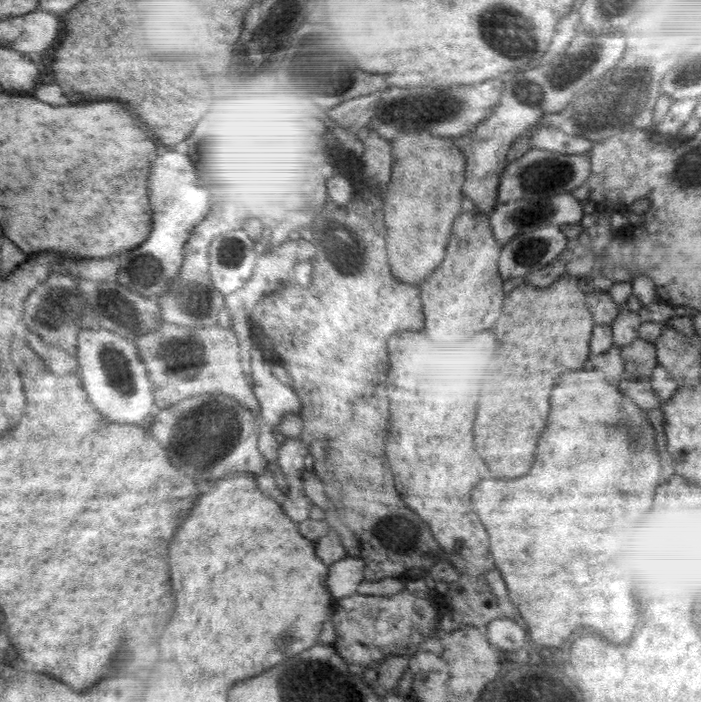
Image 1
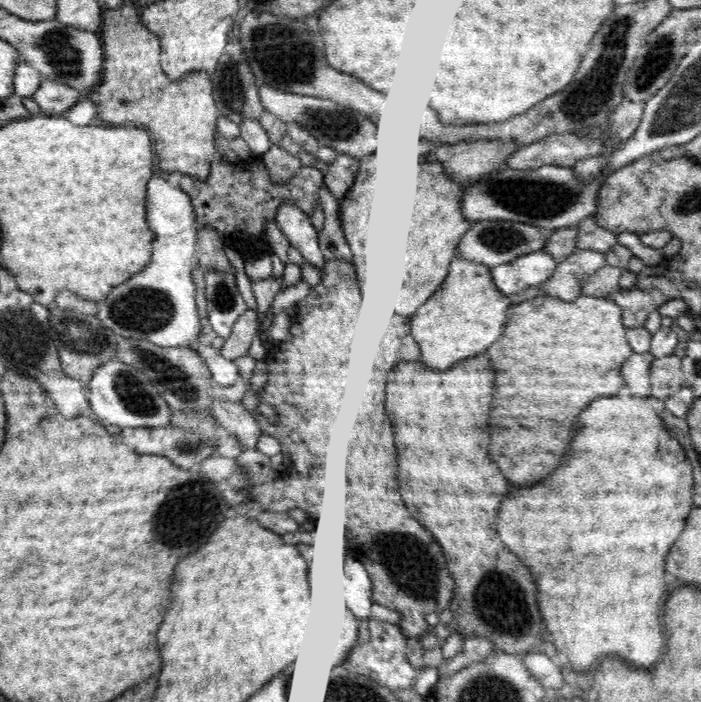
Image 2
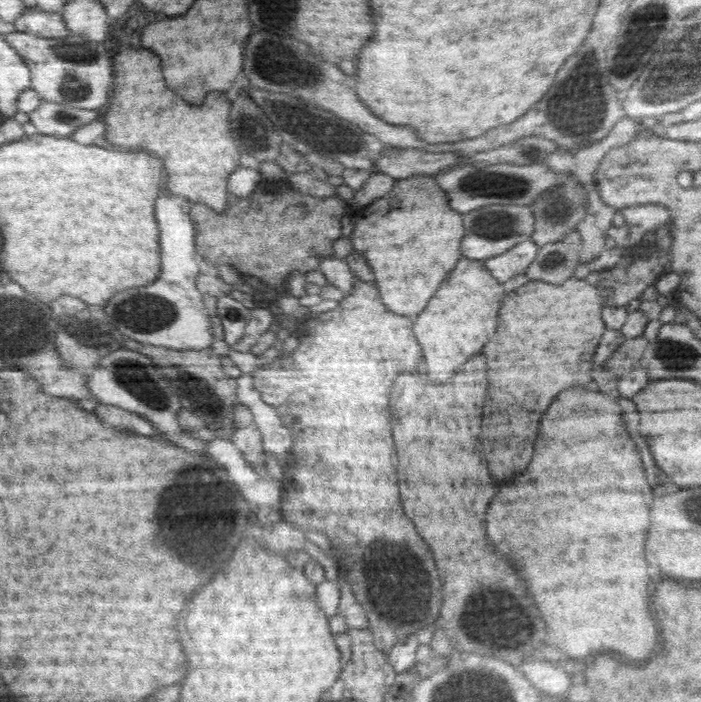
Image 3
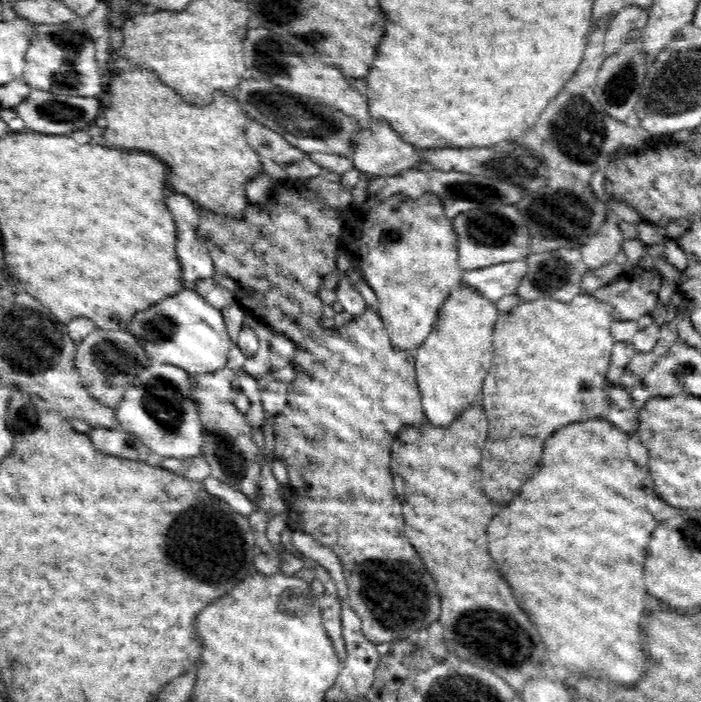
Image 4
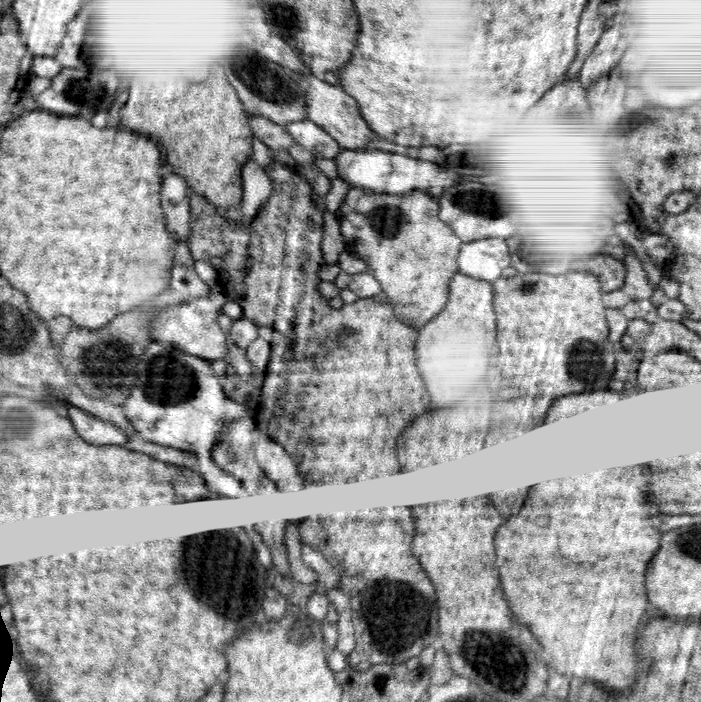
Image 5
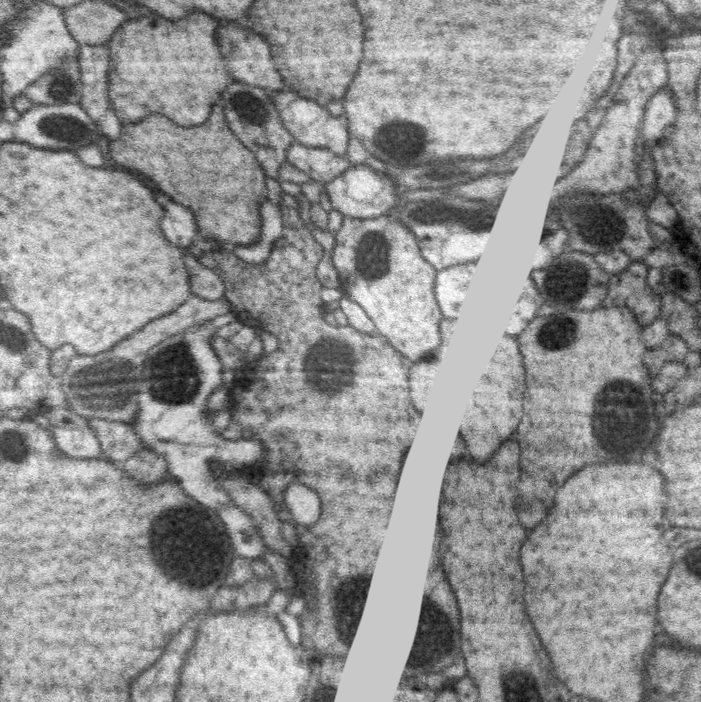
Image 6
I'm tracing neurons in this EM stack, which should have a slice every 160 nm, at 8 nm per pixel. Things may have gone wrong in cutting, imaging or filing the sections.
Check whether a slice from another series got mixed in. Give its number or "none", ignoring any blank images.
none

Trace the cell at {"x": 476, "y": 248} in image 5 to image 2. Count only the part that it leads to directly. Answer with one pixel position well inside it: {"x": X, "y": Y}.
{"x": 530, "y": 270}

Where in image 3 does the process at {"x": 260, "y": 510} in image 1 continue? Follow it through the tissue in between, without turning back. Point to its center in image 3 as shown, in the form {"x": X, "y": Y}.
{"x": 261, "y": 657}

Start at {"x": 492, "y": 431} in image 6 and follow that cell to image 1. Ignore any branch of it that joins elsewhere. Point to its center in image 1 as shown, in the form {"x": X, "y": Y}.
{"x": 468, "y": 295}

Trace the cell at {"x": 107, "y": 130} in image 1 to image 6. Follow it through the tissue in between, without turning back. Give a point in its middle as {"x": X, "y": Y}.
{"x": 78, "y": 247}

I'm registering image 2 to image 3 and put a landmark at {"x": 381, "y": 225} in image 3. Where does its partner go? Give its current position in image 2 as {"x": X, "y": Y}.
{"x": 355, "y": 216}

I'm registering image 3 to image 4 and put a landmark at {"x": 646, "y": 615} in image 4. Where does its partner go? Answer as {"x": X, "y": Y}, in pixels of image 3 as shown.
{"x": 655, "y": 603}

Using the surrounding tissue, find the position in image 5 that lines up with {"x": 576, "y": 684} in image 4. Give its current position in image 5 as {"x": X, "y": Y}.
{"x": 572, "y": 681}

